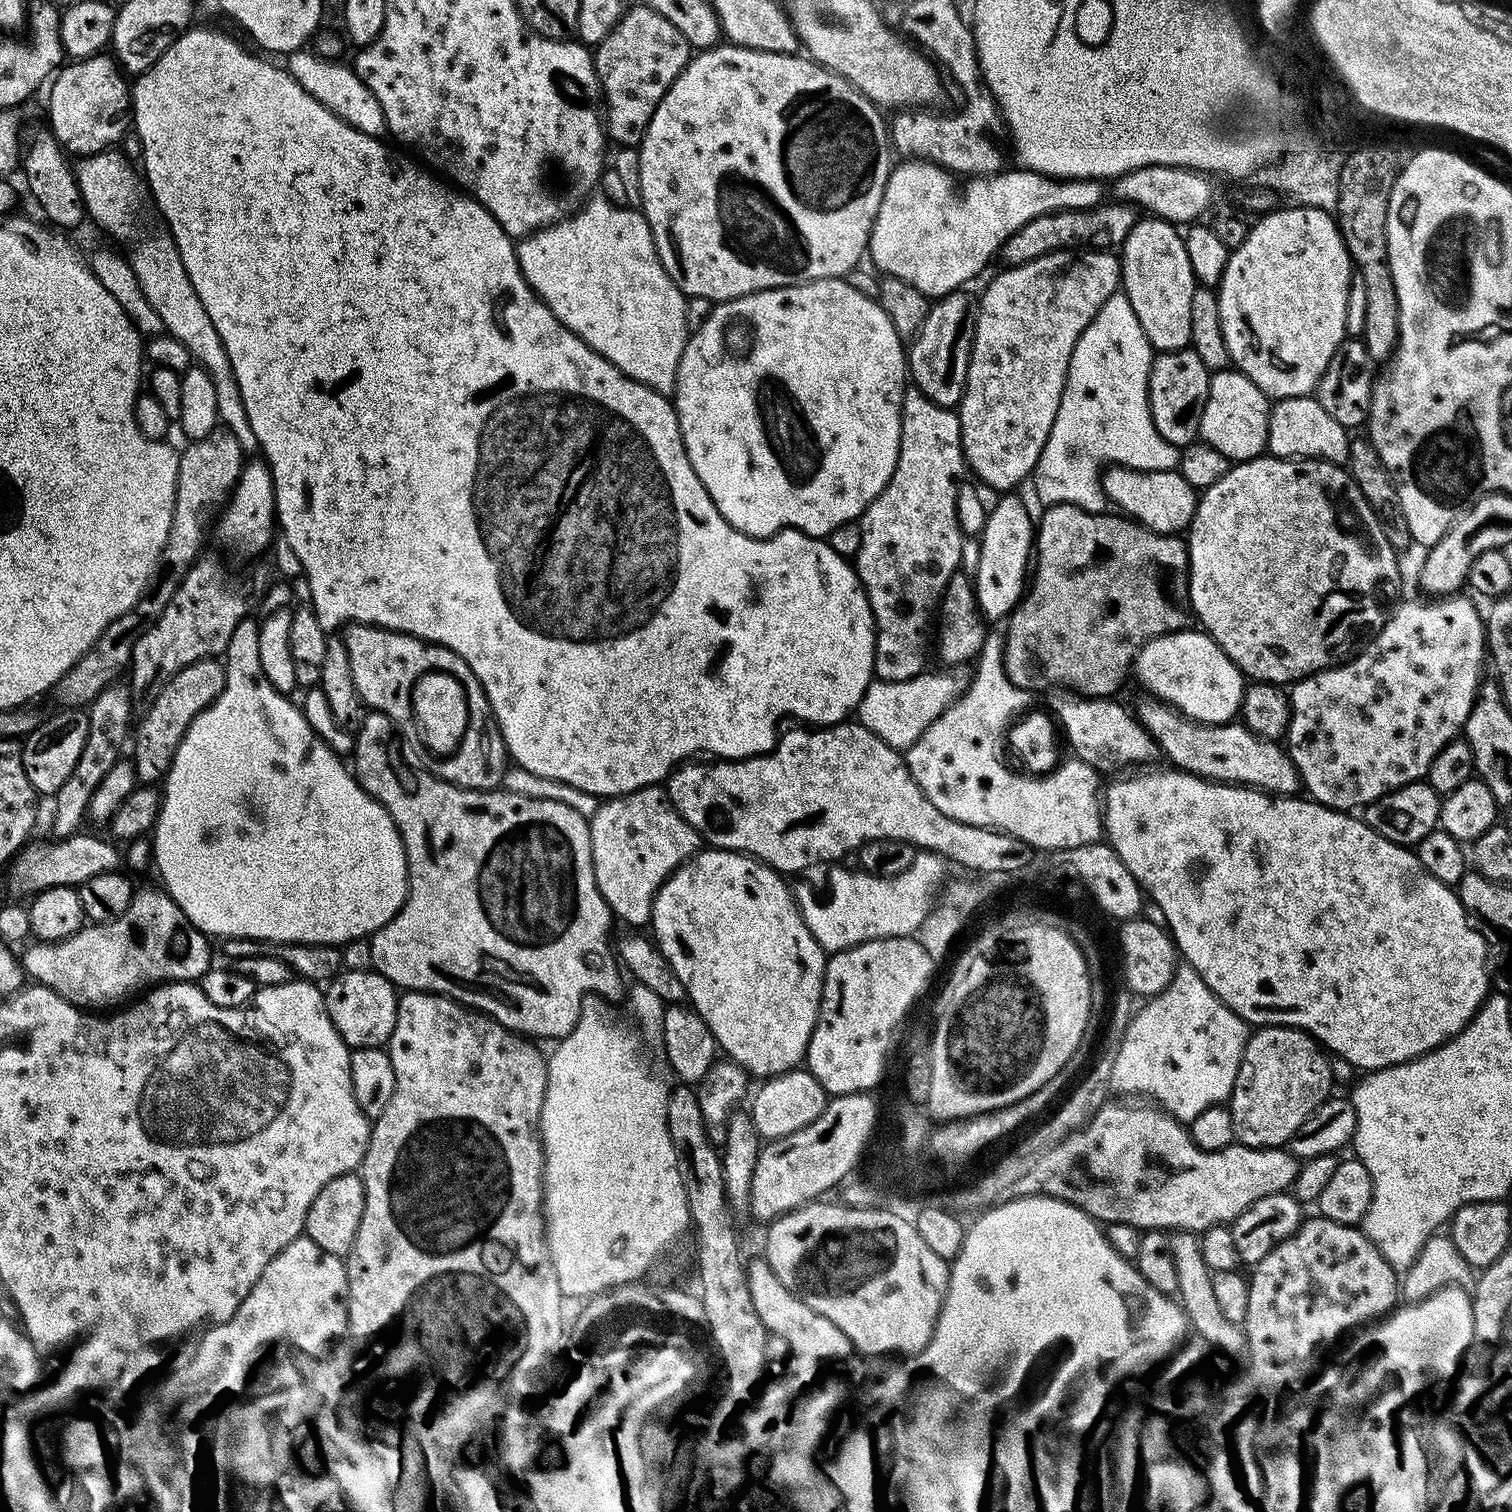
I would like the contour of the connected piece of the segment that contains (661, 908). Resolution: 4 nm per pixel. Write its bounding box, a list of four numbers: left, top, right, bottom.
[650,847,826,1078]

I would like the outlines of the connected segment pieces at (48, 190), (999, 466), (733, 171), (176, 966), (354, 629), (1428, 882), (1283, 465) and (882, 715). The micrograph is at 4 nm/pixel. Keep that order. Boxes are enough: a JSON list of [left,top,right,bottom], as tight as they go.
[[20,127,86,230],[958,250,1121,494],[638,42,894,302],[22,888,214,1010],[342,622,506,790],[1102,766,1490,1070],[1186,454,1401,686],[858,670,969,750]]

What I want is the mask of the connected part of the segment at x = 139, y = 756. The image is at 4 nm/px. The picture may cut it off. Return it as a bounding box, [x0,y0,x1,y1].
[134,658,225,782]

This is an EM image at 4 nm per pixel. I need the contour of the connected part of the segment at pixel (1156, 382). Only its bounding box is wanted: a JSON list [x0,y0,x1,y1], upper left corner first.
[1148,347,1208,450]

